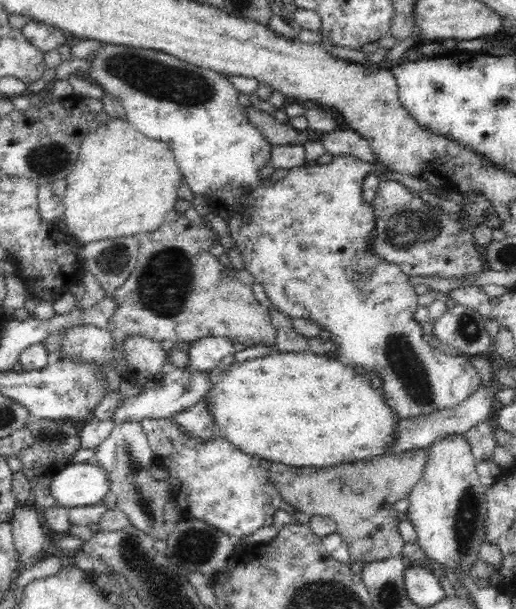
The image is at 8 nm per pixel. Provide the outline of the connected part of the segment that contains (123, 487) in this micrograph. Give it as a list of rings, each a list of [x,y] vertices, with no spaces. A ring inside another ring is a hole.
[[[137,420],[115,424],[94,454],[95,462],[109,472],[110,490],[116,495],[116,507],[128,517],[129,526],[145,532],[153,540],[168,540],[172,528],[164,520],[164,504],[171,498],[169,481],[158,481],[150,473],[150,467],[156,460],[142,425]]]

